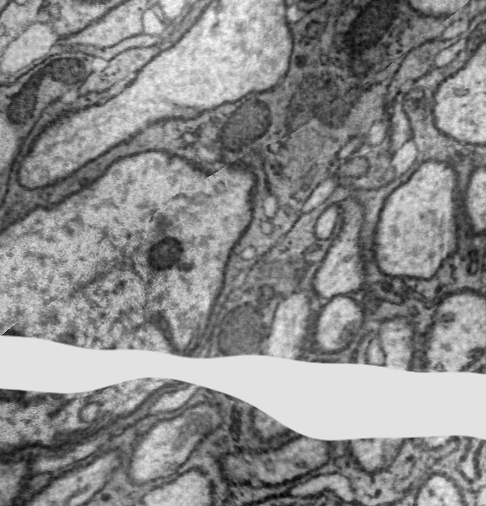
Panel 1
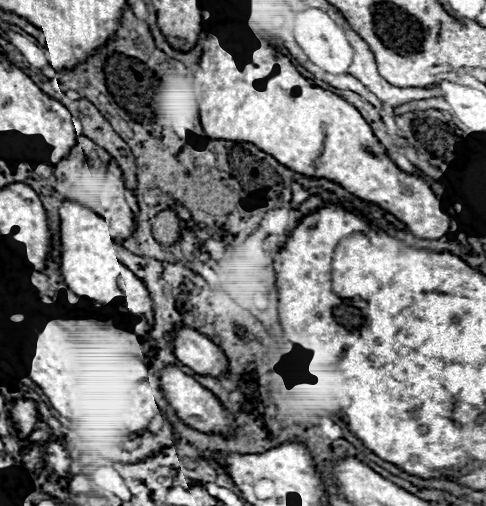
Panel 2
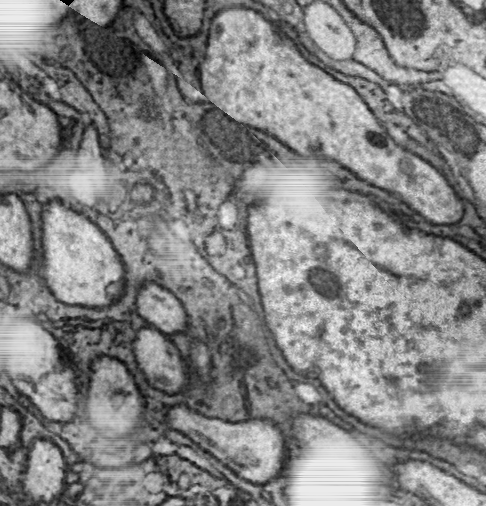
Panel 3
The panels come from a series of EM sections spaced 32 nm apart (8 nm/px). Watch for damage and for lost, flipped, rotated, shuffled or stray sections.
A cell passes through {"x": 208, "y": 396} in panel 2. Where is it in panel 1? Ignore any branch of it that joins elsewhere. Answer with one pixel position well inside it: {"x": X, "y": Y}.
{"x": 338, "y": 325}

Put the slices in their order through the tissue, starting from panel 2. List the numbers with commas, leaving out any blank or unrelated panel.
2, 3, 1

